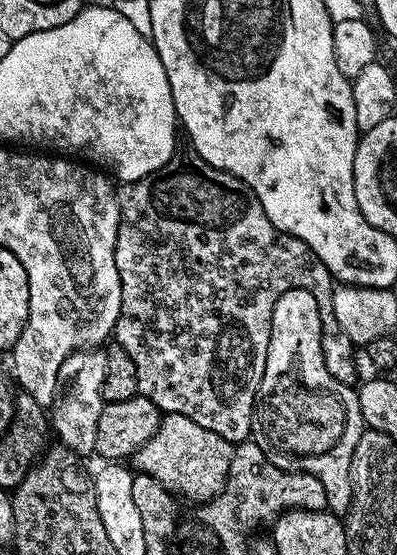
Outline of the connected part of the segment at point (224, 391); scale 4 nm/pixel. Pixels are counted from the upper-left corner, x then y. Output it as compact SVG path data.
M187 152L187 154L179 153L177 156L171 158L168 164L164 164L154 174L149 174L146 178L142 178L138 182L129 183L125 187L126 194L122 194L118 198L118 206L122 209L122 219L118 222L118 231L116 231L116 248L114 255L116 256L116 268L118 275L122 281L122 310L118 314L118 319L114 325L113 337L116 339L117 345L124 348L124 352L128 352L128 356L132 356L132 364L136 364L136 376L138 377L138 394L143 398L152 400L152 404L156 404L159 411L168 414L183 414L205 430L216 432L220 436L224 436L224 440L232 443L239 443L247 441L251 437L250 425L252 424L252 416L254 415L254 403L258 398L258 386L262 383L262 374L266 371L266 349L270 343L270 311L272 304L284 292L289 290L301 290L303 288L311 290L318 301L318 310L322 313L323 319L330 320L334 317L334 291L336 289L335 279L330 277L328 268L318 259L316 252L312 252L308 248L306 242L301 242L298 238L293 238L290 234L283 234L273 224L272 220L268 220L268 216L264 212L264 208L258 202L258 196L250 193L237 178L233 178L231 174L226 174L222 170L217 170L208 165L199 154Z

